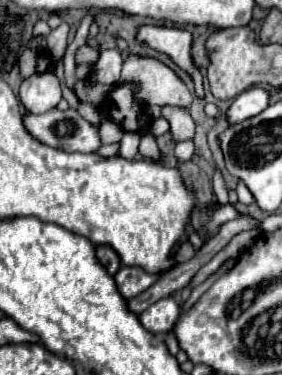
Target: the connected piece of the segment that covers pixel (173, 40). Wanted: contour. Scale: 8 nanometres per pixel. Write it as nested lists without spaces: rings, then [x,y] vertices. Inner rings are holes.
[[[143,26],[143,28],[139,28],[139,40],[145,42],[147,46],[155,48],[157,52],[167,54],[175,64],[179,64],[183,70],[187,70],[193,76],[193,82],[197,84],[197,96],[205,98],[201,74],[193,66],[191,34],[187,30],[165,28],[165,26]]]

